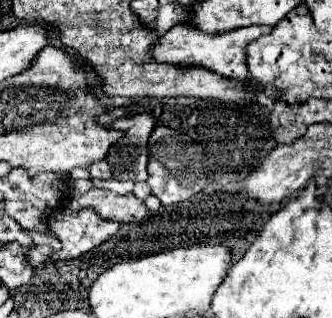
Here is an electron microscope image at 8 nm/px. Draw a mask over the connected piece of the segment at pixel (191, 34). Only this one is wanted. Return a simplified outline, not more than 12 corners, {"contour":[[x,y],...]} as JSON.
{"contour":[[176,25],[152,47],[160,63],[246,79],[246,47],[274,27],[206,35]]}

